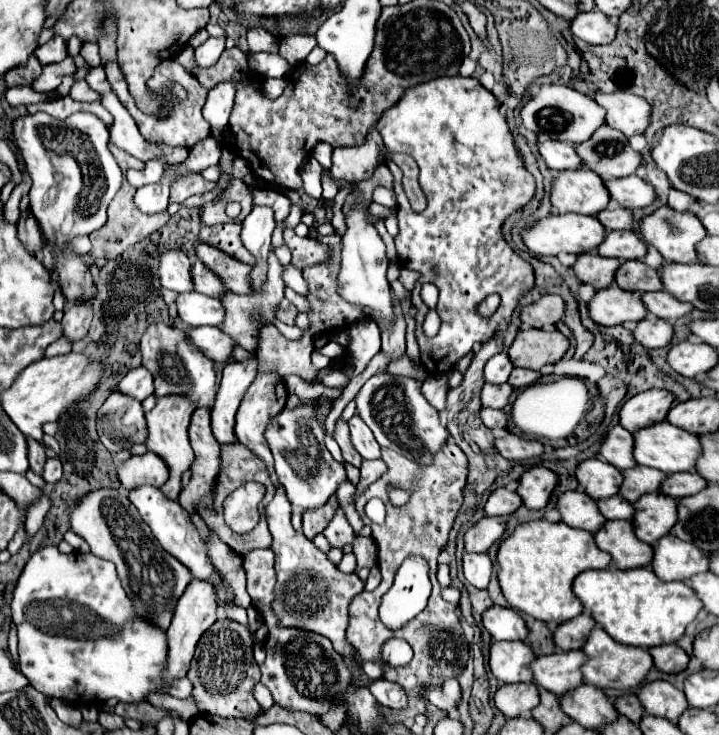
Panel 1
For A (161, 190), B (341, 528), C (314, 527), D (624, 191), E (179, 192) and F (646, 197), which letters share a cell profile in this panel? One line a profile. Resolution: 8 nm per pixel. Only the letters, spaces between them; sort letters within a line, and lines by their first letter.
A
B
C
D F
E

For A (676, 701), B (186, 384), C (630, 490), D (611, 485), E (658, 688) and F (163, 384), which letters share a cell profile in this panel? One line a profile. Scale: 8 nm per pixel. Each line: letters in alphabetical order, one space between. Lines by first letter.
A E
B F
C
D

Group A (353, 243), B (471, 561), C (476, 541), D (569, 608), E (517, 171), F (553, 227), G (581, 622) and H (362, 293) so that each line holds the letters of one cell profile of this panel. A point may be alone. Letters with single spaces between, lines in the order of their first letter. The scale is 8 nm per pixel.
A H
B
C
D
E
F
G

